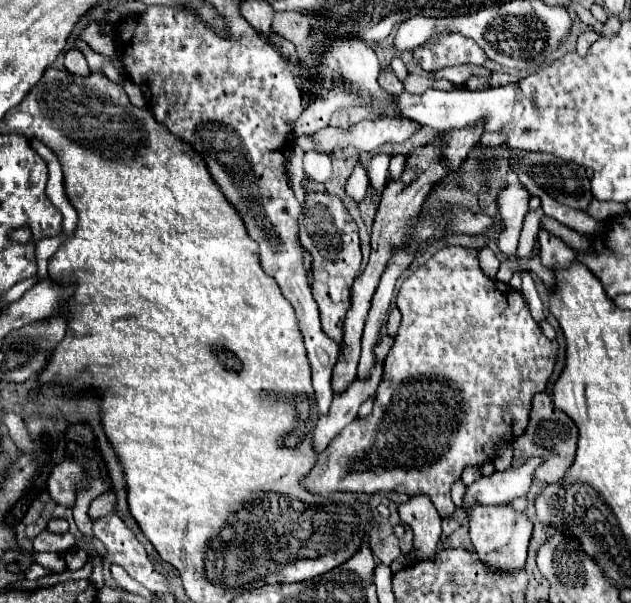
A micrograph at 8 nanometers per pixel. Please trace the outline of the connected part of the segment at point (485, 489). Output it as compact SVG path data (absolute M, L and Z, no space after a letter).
M530 459L522 467L510 467L506 471L496 471L490 477L480 477L466 487L464 493L464 511L470 513L476 505L506 505L512 499L518 499L528 493L532 485L534 469L542 459Z

